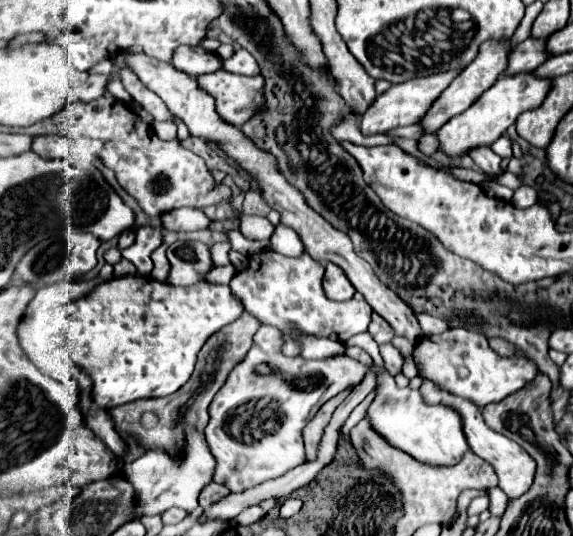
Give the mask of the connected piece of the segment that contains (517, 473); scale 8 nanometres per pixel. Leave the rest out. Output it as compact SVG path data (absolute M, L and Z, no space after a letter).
M424 380L420 392L422 392L422 396L426 398L426 402L430 402L430 404L446 404L446 406L458 408L458 412L460 412L460 416L462 416L462 422L464 422L464 434L466 434L466 438L468 438L470 450L472 450L474 454L478 454L480 458L484 458L486 462L492 464L492 468L496 470L498 480L500 480L498 486L504 490L504 494L506 494L510 500L522 496L522 494L530 488L530 484L532 484L532 480L534 480L534 470L536 470L534 460L532 460L514 440L510 440L510 438L506 438L506 436L490 430L490 428L484 424L484 418L482 418L482 412L480 412L478 406L474 406L474 404L472 404L470 400L466 400L466 398L458 398L458 396L450 396L448 392L440 392L438 388L434 388L434 384L432 384L430 380Z

